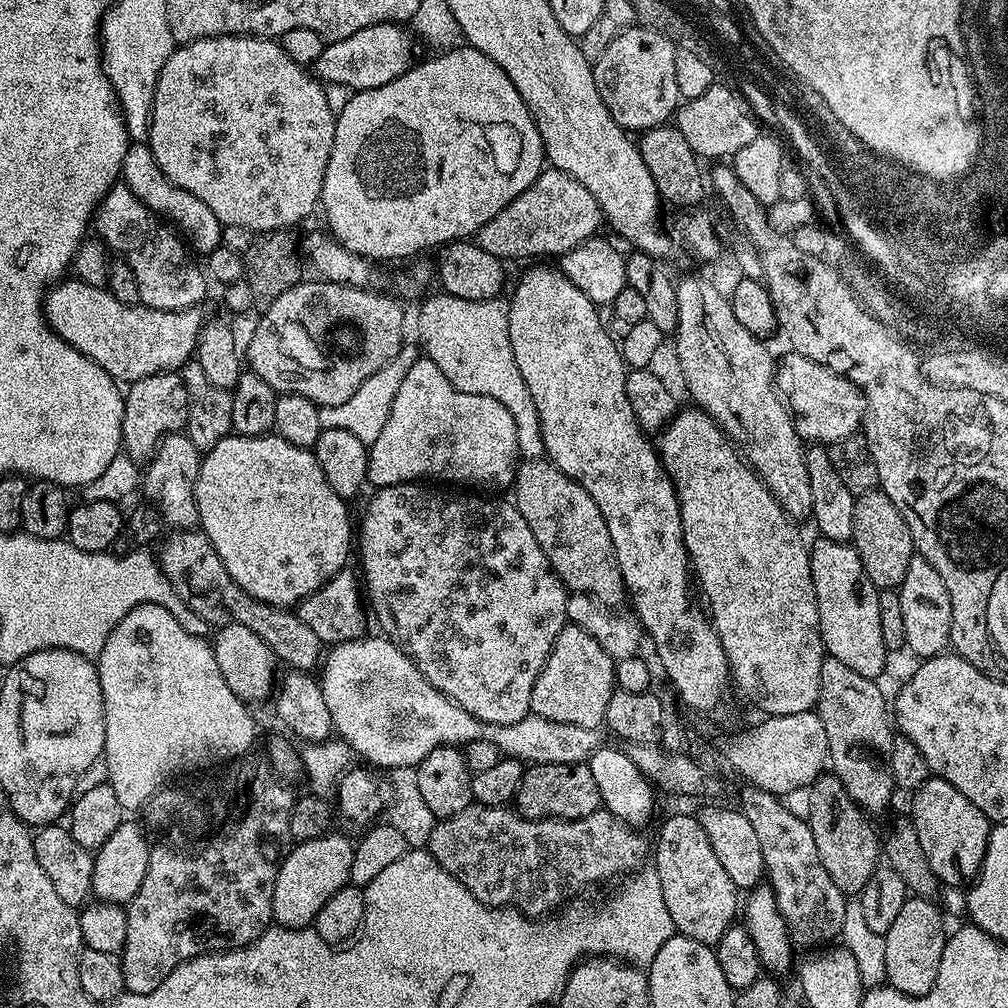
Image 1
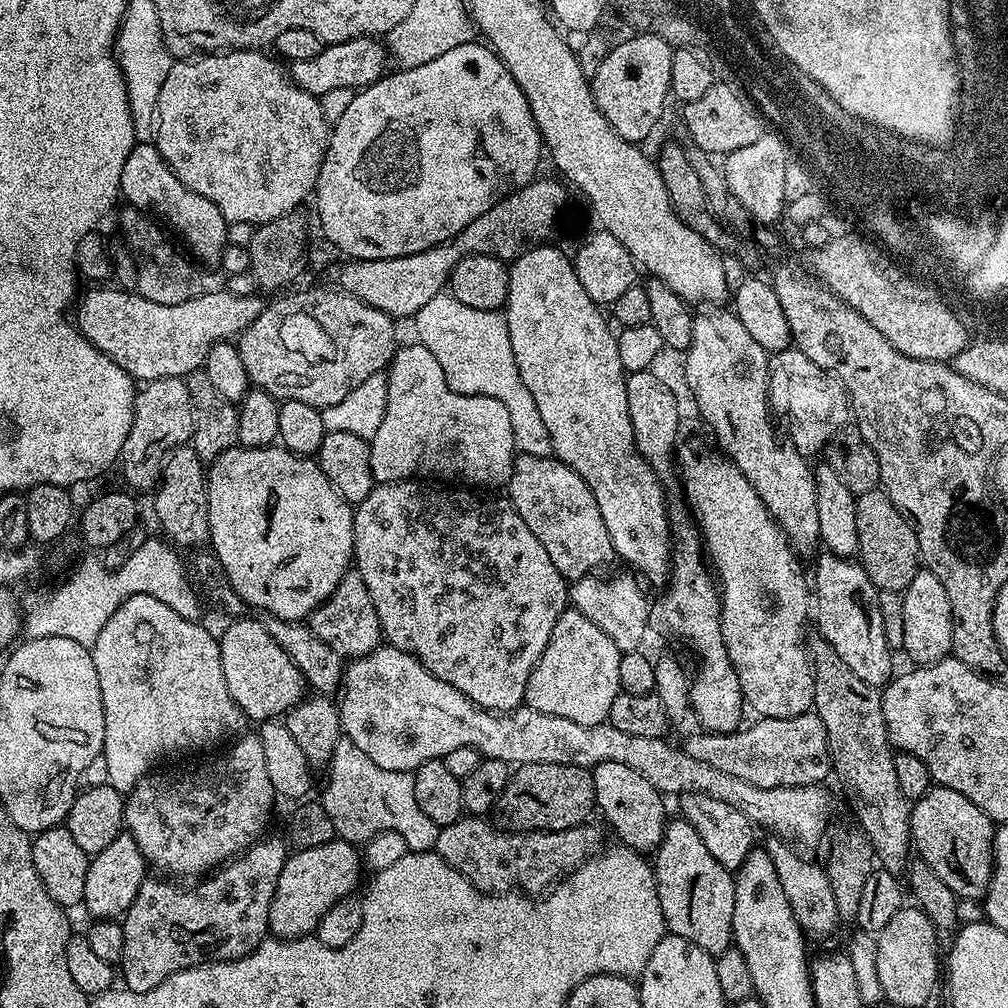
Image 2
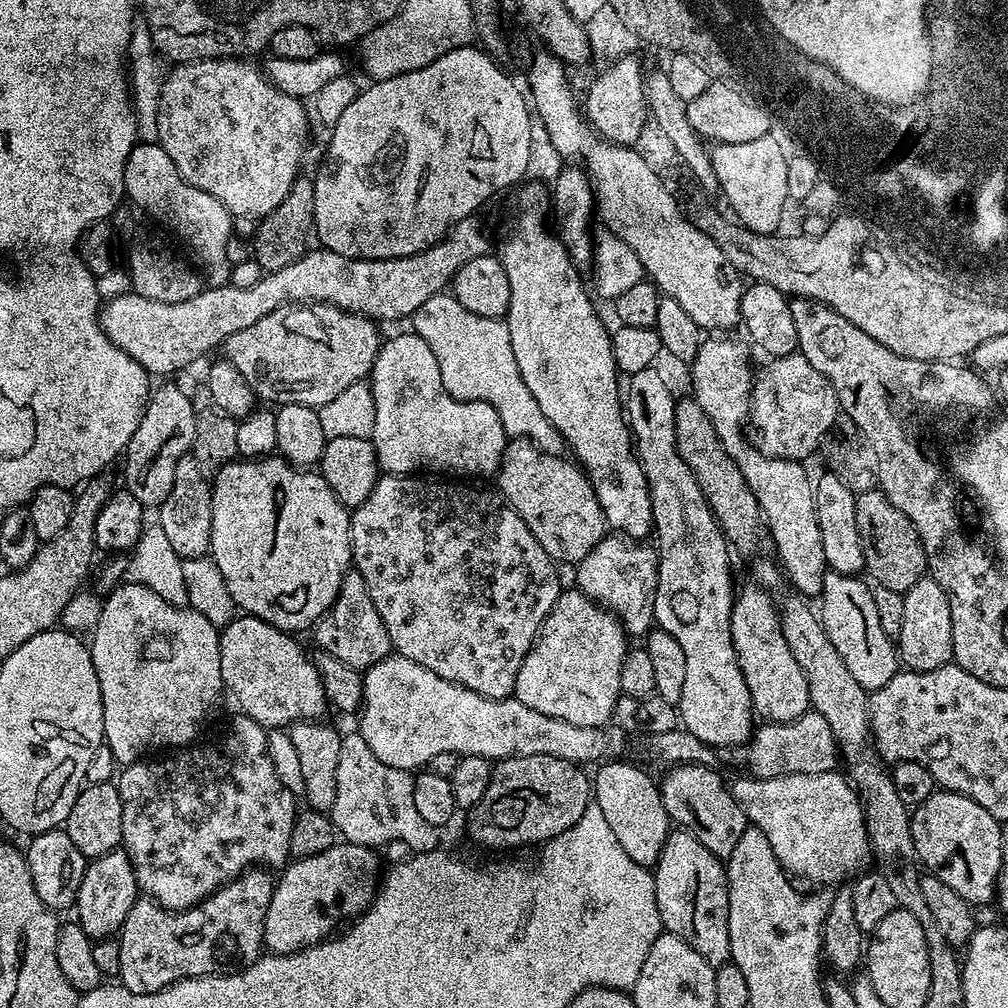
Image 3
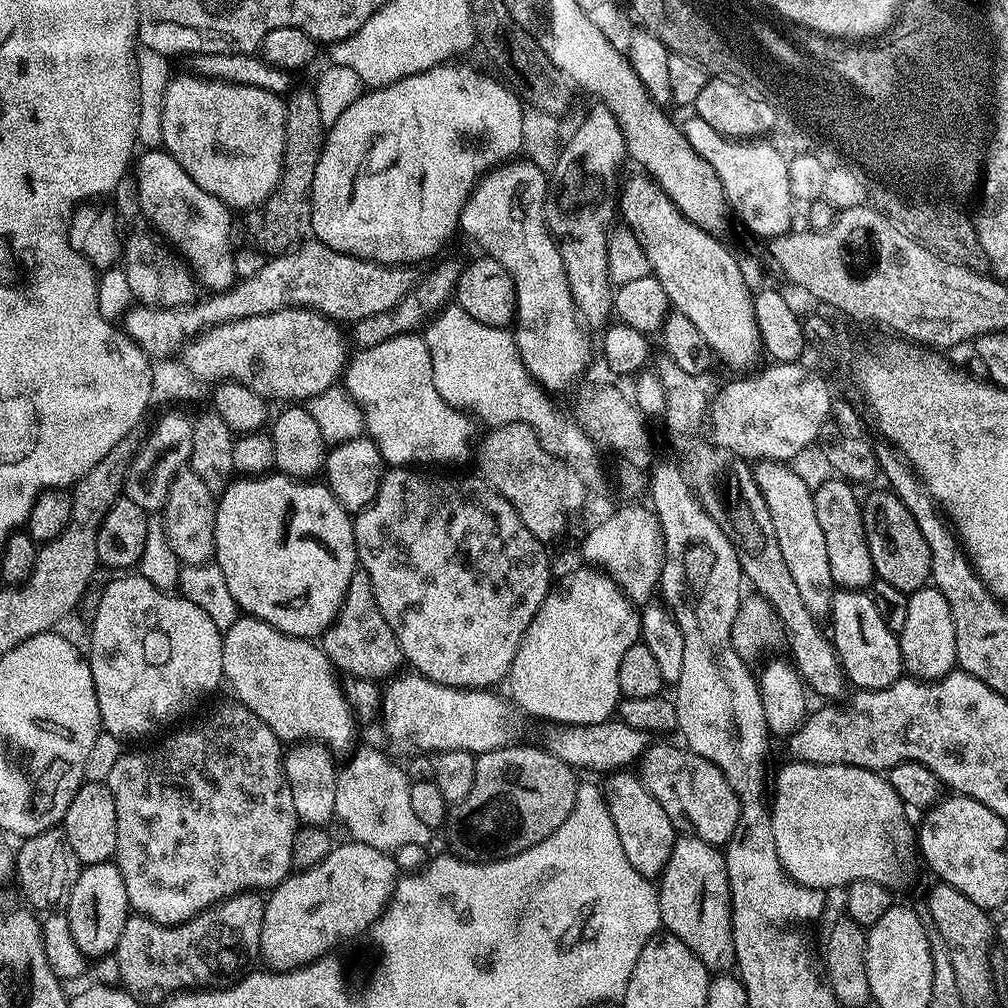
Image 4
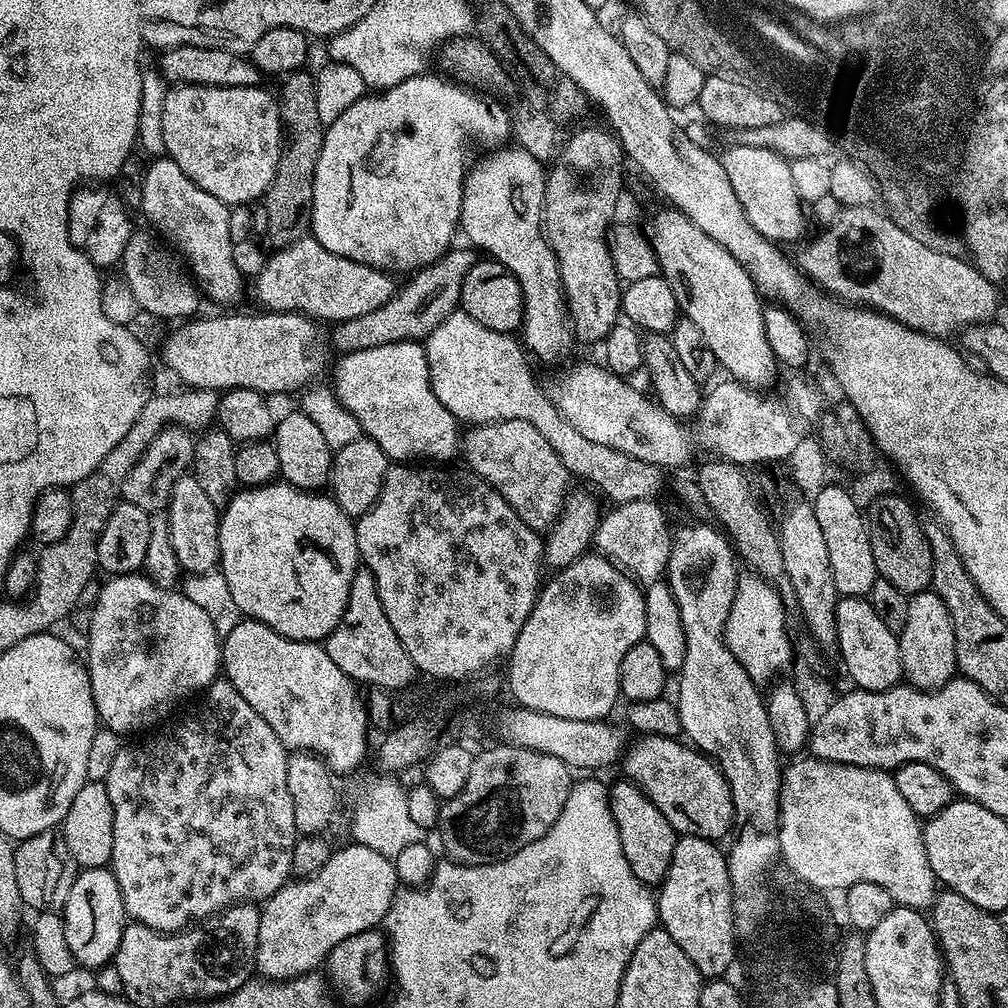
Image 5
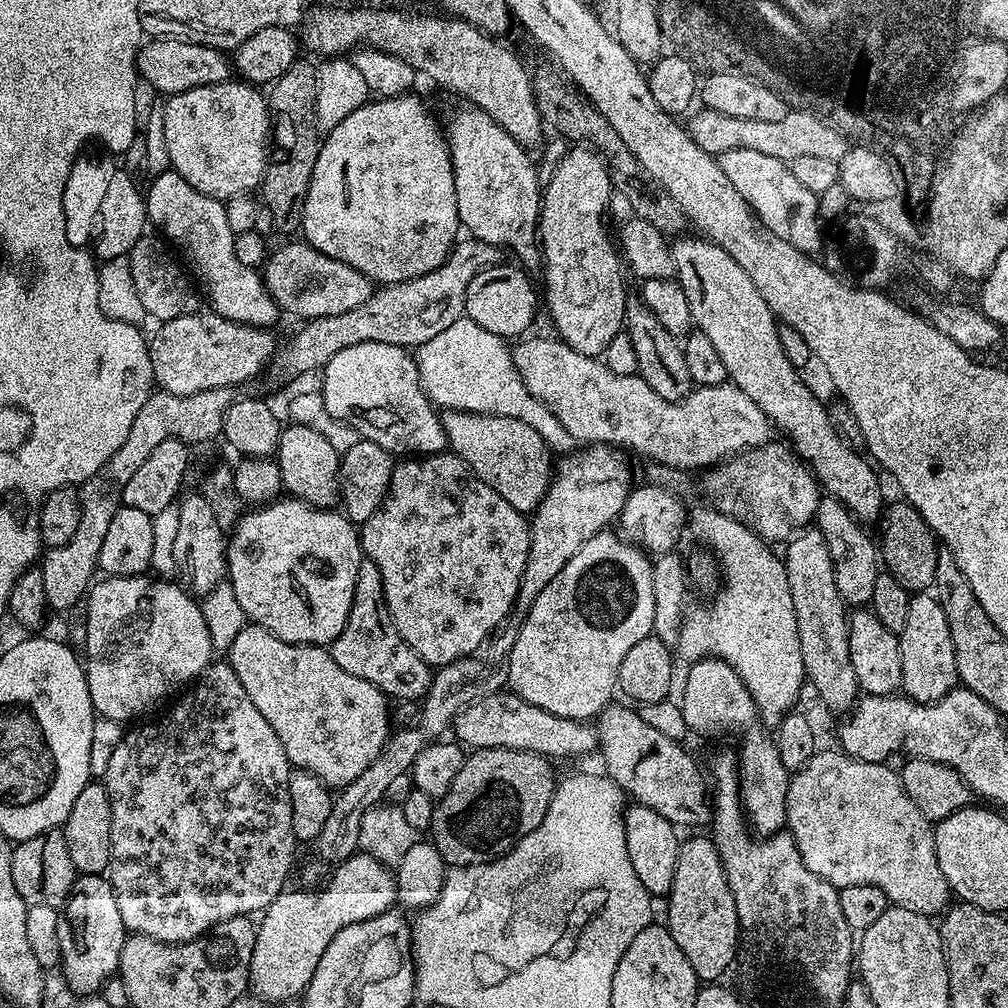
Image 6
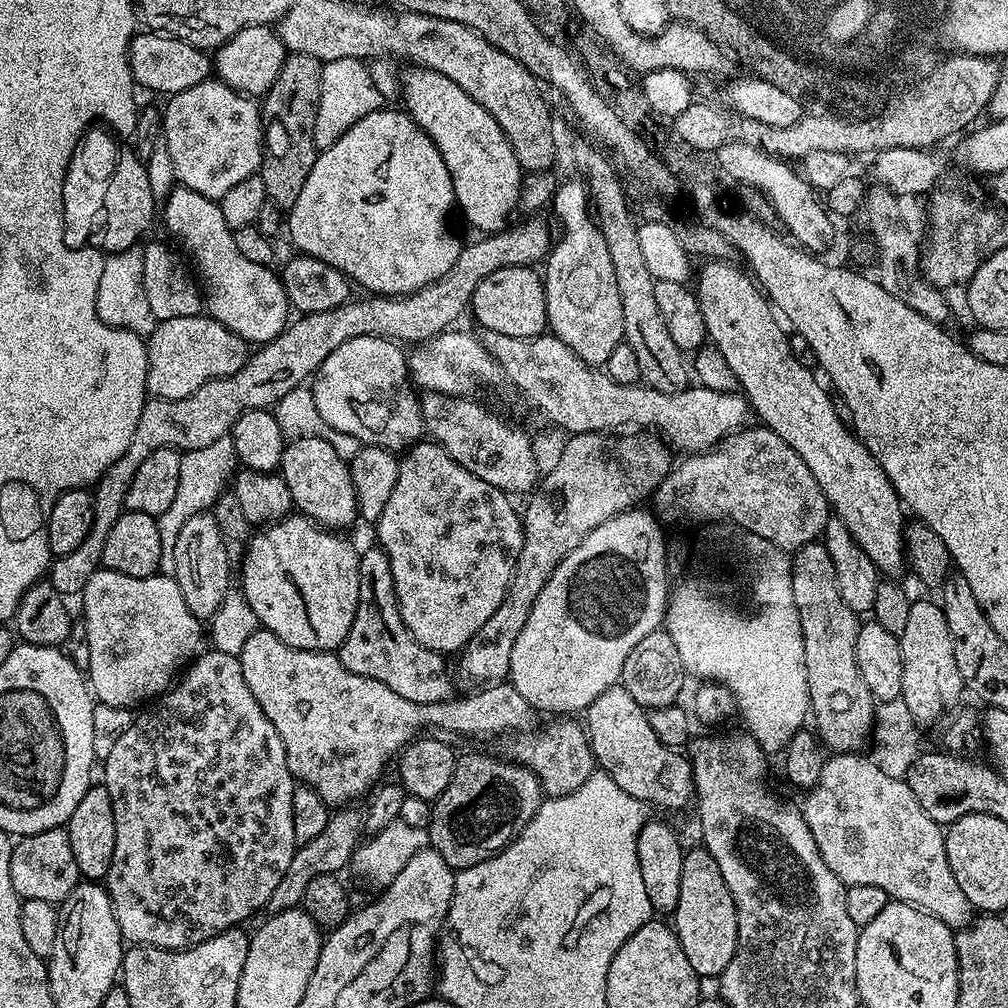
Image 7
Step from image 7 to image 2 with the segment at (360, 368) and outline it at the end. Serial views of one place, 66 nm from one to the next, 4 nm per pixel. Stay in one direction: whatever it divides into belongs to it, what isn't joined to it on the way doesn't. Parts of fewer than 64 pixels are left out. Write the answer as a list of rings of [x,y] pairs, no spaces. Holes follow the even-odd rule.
[[[411,342],[405,346],[397,347],[396,355],[386,369],[388,378],[388,397],[386,398],[386,414],[382,414],[382,426],[378,426],[378,434],[374,434],[370,450],[370,466],[372,467],[372,479],[376,484],[389,484],[391,480],[411,480],[413,478],[435,478],[440,482],[455,482],[460,486],[475,486],[480,490],[488,490],[491,484],[507,485],[512,477],[512,467],[516,465],[517,451],[514,442],[514,426],[510,426],[510,414],[498,398],[486,398],[485,396],[467,396],[450,390],[446,382],[446,374],[442,374],[442,366],[434,359],[434,354],[426,350],[419,342]]]

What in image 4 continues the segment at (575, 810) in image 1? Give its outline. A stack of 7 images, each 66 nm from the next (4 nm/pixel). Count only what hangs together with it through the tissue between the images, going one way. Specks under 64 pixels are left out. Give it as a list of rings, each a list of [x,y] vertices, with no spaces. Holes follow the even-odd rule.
[[[523,742],[479,753],[476,756],[474,790],[454,808],[456,825],[452,828],[452,844],[456,847],[453,848],[455,855],[469,862],[487,862],[505,860],[507,856],[530,850],[530,846],[538,846],[538,842],[550,838],[550,834],[554,834],[554,830],[558,830],[558,826],[570,818],[576,805],[576,776],[569,764],[556,757],[555,751],[531,748]]]

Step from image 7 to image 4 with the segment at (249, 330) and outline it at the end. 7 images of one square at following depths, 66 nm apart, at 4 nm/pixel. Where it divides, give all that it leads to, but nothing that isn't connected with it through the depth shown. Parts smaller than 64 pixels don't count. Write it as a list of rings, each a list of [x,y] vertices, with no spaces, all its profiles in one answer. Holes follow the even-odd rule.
[[[141,151],[134,164],[134,176],[135,172],[136,196],[145,218],[191,268],[197,285],[204,287],[205,284],[209,288],[207,291],[215,294],[225,292],[237,283],[234,250],[230,246],[230,226],[234,216],[228,205],[214,198],[214,194],[206,194],[206,190],[202,190],[202,186],[198,186],[198,182],[174,162],[169,152]]]

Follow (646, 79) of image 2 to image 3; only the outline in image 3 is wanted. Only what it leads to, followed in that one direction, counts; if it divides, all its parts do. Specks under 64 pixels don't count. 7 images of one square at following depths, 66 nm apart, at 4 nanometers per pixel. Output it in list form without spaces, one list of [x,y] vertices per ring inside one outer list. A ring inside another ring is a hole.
[[[629,54],[614,59],[608,69],[588,88],[588,97],[583,97],[582,111],[589,124],[613,144],[625,146],[639,145],[640,135],[644,132],[644,123],[649,123],[650,113],[647,95],[644,93],[646,69]]]

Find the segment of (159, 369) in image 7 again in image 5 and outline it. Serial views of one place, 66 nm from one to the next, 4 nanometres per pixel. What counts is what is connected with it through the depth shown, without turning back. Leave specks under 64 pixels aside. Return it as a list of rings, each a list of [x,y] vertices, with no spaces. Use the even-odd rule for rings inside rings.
[[[260,310],[257,316],[208,316],[205,320],[201,318],[192,318],[187,322],[181,323],[177,332],[172,332],[168,336],[168,341],[164,344],[164,360],[168,363],[168,368],[181,380],[181,385],[188,388],[210,388],[213,390],[227,390],[230,388],[249,388],[255,392],[265,394],[273,394],[272,392],[296,392],[307,389],[309,385],[320,376],[320,371],[324,368],[324,344],[326,348],[326,340],[320,337],[321,325],[317,321],[301,316],[299,312],[269,312]]]

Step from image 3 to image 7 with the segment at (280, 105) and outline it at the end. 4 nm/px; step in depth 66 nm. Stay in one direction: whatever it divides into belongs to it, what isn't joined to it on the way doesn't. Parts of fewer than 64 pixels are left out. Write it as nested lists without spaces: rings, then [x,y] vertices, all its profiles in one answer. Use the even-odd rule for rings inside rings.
[[[209,78],[198,86],[190,86],[190,90],[167,97],[166,103],[162,143],[169,148],[177,185],[219,202],[226,190],[259,173],[265,157],[264,118],[261,105],[253,97],[234,91],[219,78]]]

